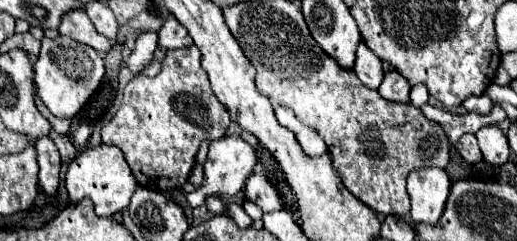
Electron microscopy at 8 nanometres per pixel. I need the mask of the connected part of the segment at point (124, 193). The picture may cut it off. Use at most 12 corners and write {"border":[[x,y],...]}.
{"border":[[109,145],[69,163],[69,201],[99,217],[125,209],[137,181]]}

